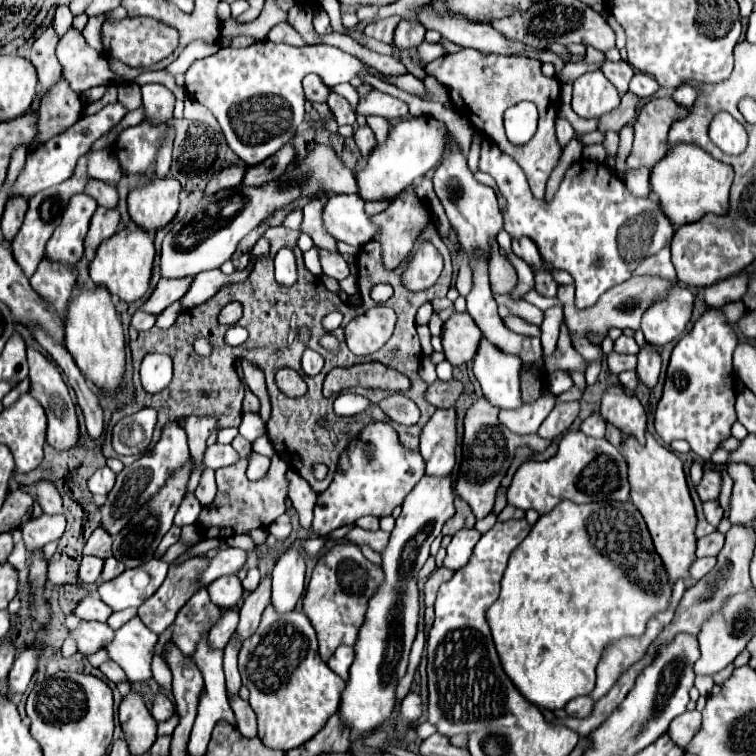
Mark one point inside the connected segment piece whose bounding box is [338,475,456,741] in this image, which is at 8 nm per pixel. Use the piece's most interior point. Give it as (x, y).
(385, 638)

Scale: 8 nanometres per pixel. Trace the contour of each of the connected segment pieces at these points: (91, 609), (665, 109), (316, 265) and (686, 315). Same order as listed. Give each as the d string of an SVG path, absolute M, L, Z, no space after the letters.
M86 595L74 607L74 615L84 621L106 621L110 613L112 609L108 609L108 605L104 605L96 595Z
M670 97L648 101L634 123L634 147L626 159L628 167L652 169L668 151L668 131L674 121L680 121L690 111Z
M312 247L310 251L304 253L304 263L306 263L306 269L308 269L312 275L320 277L322 267L320 267L320 255L318 255L318 249L316 249L316 247Z
M674 283L672 289L668 289L668 295L656 299L642 315L640 329L644 331L646 341L662 347L668 341L680 337L690 323L692 309L694 295L680 283Z

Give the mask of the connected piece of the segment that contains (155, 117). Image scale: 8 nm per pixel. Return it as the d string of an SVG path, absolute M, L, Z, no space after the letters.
M160 83L142 85L142 107L146 123L150 125L168 123L173 118L174 95Z

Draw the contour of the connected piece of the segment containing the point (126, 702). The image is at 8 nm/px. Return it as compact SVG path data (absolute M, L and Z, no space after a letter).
M130 691L128 695L124 695L118 709L118 719L128 741L130 753L142 755L150 751L152 743L156 741L156 721L150 715L150 709L140 693Z

